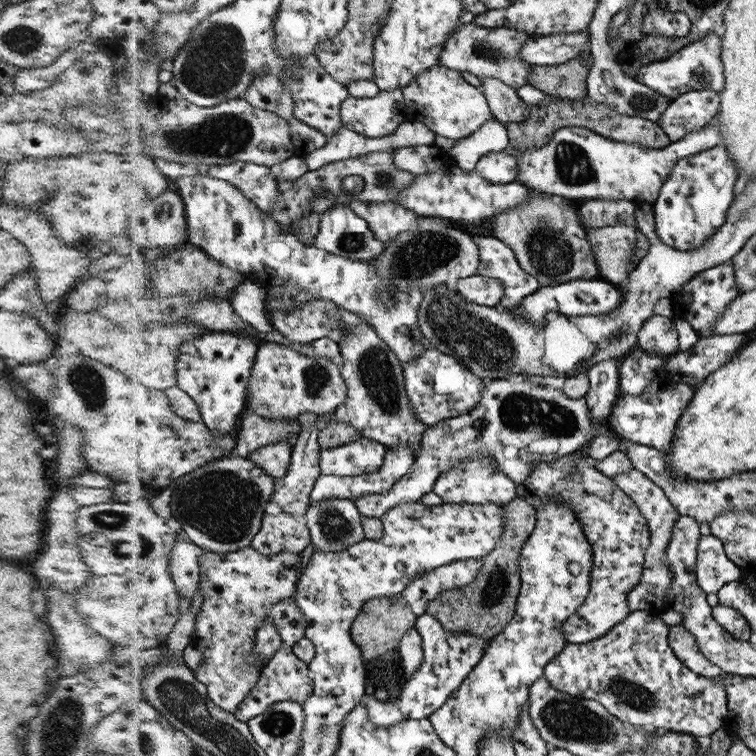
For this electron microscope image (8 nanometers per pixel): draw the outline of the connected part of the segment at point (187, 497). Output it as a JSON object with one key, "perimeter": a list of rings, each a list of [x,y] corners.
{"perimeter":[[[226,456],[208,463],[175,481],[167,492],[169,507],[174,517],[182,523],[185,535],[207,551],[233,553],[252,546],[256,536],[263,530],[266,506],[277,492],[277,481],[264,467],[250,458]]]}

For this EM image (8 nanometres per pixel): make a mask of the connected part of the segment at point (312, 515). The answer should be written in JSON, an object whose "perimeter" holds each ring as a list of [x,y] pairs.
{"perimeter":[[[354,499],[316,501],[307,514],[315,552],[342,552],[366,539],[362,512]]]}

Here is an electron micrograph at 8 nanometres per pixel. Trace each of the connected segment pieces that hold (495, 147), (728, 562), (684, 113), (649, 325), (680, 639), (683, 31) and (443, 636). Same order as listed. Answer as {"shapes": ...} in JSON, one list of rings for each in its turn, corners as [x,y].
{"shapes":[[[[492,118],[476,133],[455,142],[450,151],[447,151],[450,164],[471,171],[485,154],[506,151],[510,146],[508,140],[510,138],[504,123]]],[[[701,536],[697,547],[697,582],[706,594],[718,592],[730,582],[742,580],[749,570],[738,566],[725,552],[717,536]]],[[[710,89],[681,94],[662,112],[657,123],[671,142],[678,142],[686,134],[702,130],[718,114],[721,103],[718,94]]],[[[653,315],[639,329],[637,342],[648,353],[670,357],[678,350],[678,332],[670,317]]],[[[683,624],[669,626],[668,643],[674,655],[692,672],[706,678],[720,676],[723,671],[716,664],[712,664],[701,652],[696,639]]],[[[660,2],[648,8],[648,13],[642,17],[642,30],[648,34],[682,38],[691,31],[692,24],[685,12],[672,12],[664,8]]],[[[424,613],[417,616],[414,628],[422,639],[424,661],[418,671],[408,677],[396,703],[404,720],[420,720],[432,716],[461,686],[461,682],[473,672],[489,646],[488,639],[472,633],[446,631],[433,615]]]]}

